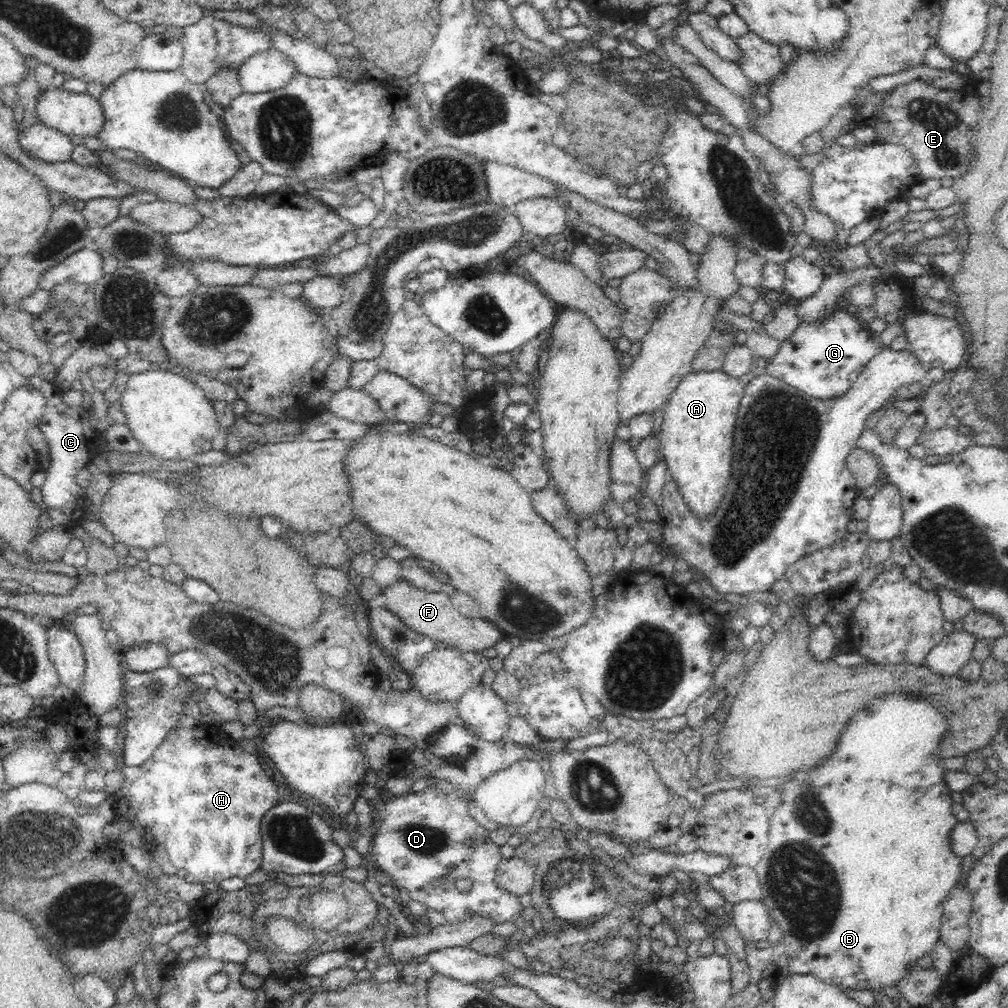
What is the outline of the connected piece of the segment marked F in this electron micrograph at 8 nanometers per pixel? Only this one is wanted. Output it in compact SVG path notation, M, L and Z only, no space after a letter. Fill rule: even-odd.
M399 580L396 584L380 591L386 596L385 609L395 614L408 628L424 634L436 642L444 642L446 648L462 648L464 652L482 653L486 648L494 647L502 640L502 630L484 618L468 618L462 616L453 607L451 595L442 592L428 592L419 589L407 580Z

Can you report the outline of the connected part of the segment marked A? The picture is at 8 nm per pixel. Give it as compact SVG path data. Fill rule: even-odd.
M695 370L686 374L686 376L678 383L678 388L672 392L669 400L664 404L661 409L663 412L663 421L661 424L660 442L661 446L659 449L660 457L667 463L667 468L669 472L669 477L671 477L675 483L678 485L678 490L682 495L683 501L689 506L689 509L698 518L708 518L712 516L718 508L720 508L720 500L722 496L726 494L726 488L728 488L728 482L730 482L730 470L732 470L732 448L734 448L734 428L736 426L736 421L738 418L738 411L744 397L745 384L742 383L738 378L734 378L729 374L722 371L708 371L708 370Z

